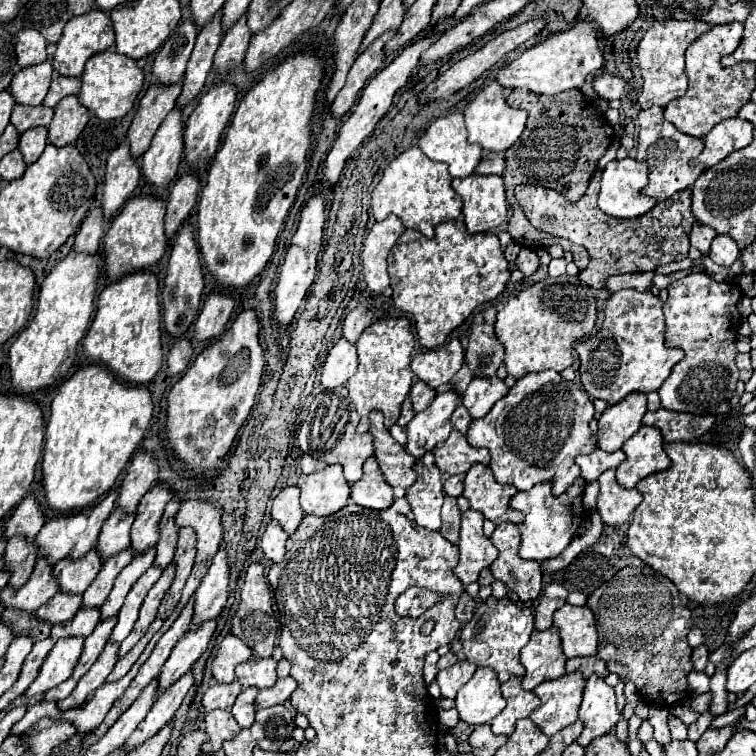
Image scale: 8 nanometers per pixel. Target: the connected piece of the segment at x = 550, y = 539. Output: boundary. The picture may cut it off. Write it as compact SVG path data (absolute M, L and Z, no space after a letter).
M578 478L564 494L552 494L552 482L540 482L532 486L528 492L516 492L510 498L510 508L520 510L524 514L524 522L520 526L520 548L518 554L524 560L548 560L556 558L574 538L578 526L584 520L584 478Z

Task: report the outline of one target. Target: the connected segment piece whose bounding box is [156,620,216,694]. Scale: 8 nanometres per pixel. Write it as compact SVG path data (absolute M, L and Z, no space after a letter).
M208 620L198 630L186 632L186 636L172 648L172 654L168 656L168 660L164 662L162 672L156 678L158 694L168 690L180 676L184 676L192 668L192 664L206 650L214 630L216 630L216 620Z

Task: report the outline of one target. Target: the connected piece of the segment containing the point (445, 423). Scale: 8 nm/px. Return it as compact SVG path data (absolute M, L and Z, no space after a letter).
M446 390L438 394L426 410L418 412L406 426L406 452L414 458L420 458L422 454L434 450L436 444L444 442L452 430L450 414L456 408L456 404L460 404L460 398L454 394L454 390Z

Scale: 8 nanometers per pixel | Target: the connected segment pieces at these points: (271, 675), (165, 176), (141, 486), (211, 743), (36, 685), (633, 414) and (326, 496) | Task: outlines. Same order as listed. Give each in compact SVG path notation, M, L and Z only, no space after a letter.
M250 658L236 666L236 678L242 684L242 688L256 686L266 688L276 682L276 660L272 658Z
M174 108L158 128L158 134L154 134L150 150L142 156L142 174L148 186L156 192L168 190L178 174L184 146L182 128L182 112Z
M138 450L120 484L116 508L124 510L126 514L134 514L140 498L152 488L156 478L158 478L158 466L144 450Z
M220 708L212 710L206 714L204 722L206 722L206 734L208 734L208 742L204 744L204 748L208 750L220 750L224 740L234 738L240 732L238 722L228 710L220 710Z
M72 638L72 640L58 640L50 654L44 658L40 672L36 680L28 686L24 696L40 696L48 692L50 688L56 688L60 682L64 682L72 674L72 666L76 664L76 658L80 658L84 640Z
M628 394L624 402L618 402L616 406L610 406L600 418L598 418L598 448L606 452L620 450L622 444L642 426L642 416L646 414L646 394Z
M326 466L320 472L300 480L300 504L306 514L330 516L348 504L350 486L342 474L342 466Z

